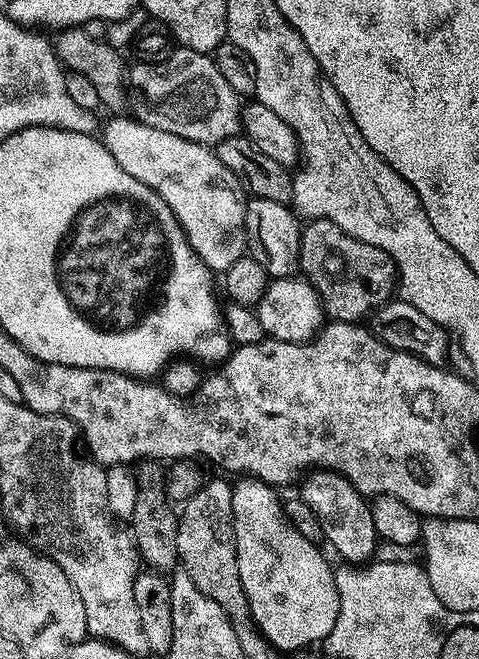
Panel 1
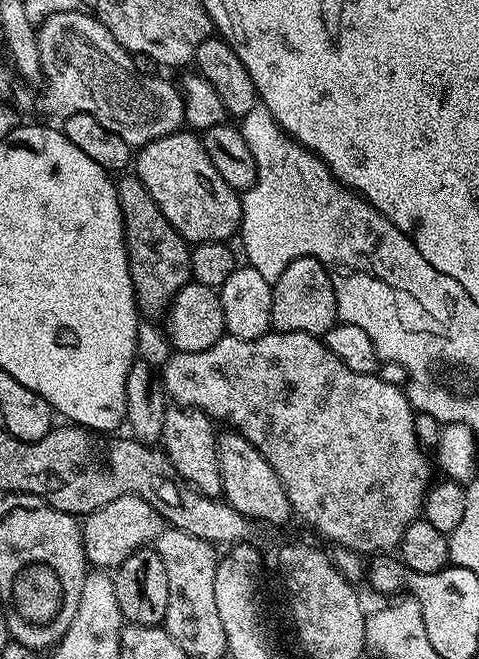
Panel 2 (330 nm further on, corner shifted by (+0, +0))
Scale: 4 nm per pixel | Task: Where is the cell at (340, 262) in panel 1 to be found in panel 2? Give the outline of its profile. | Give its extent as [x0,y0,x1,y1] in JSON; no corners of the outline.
[272,256,336,337]

